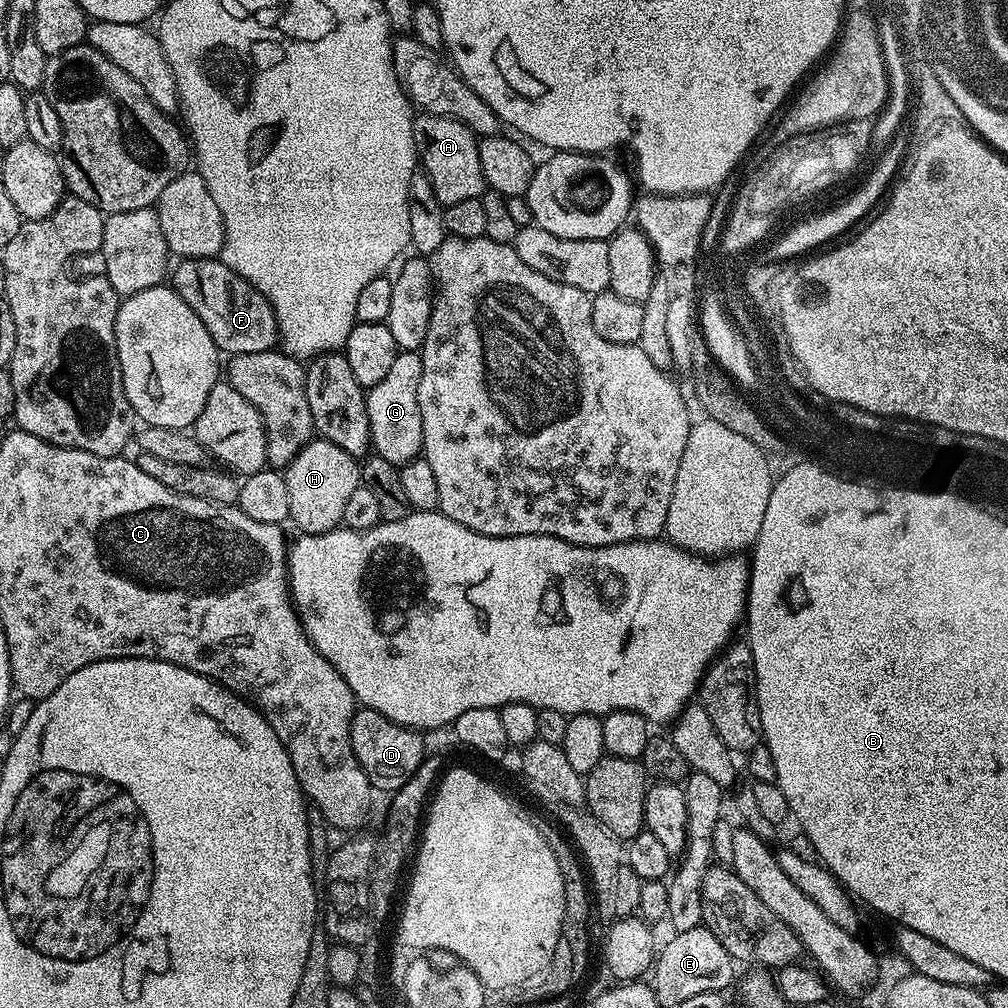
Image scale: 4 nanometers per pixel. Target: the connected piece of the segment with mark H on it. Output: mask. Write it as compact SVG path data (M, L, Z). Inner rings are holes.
M314 438L283 469L286 491L290 497L288 520L297 533L313 536L326 534L341 527L346 514L346 502L354 490L362 487L360 464L357 457L346 454L342 446L323 438Z

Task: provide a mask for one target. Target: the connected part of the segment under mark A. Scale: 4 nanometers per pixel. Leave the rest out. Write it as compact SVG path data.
M420 114L413 119L416 154L422 170L434 186L434 195L445 206L454 202L479 200L486 191L482 158L478 158L480 140L462 121L453 117Z

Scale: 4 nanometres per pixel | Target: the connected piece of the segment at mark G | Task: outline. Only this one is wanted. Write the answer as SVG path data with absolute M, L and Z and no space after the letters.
M400 350L390 365L390 374L367 389L364 397L366 418L370 418L371 451L397 466L409 464L424 451L422 414L418 410L418 382L421 378L422 358L419 351Z

